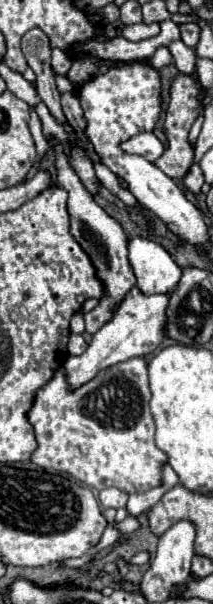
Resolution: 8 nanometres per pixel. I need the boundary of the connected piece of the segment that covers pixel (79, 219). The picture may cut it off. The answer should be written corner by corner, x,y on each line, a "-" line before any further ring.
53,140
51,146
55,148
55,156
57,156
57,170
59,170
57,180
69,192
67,208
71,214
71,234
81,244
81,248
91,256
91,262
95,264
95,270
99,272
99,280
103,280
103,284
107,288
99,306
85,314
87,332
95,334
111,318
111,308
115,308
115,300
119,300
119,296
125,296
131,290
131,286
135,286
135,276
133,276
131,268
127,268
127,236
125,236
121,224
117,220
113,220
101,206
97,206
97,202
93,202
93,196
85,190
85,186
81,184
77,174
71,170
67,156
63,154
61,142

